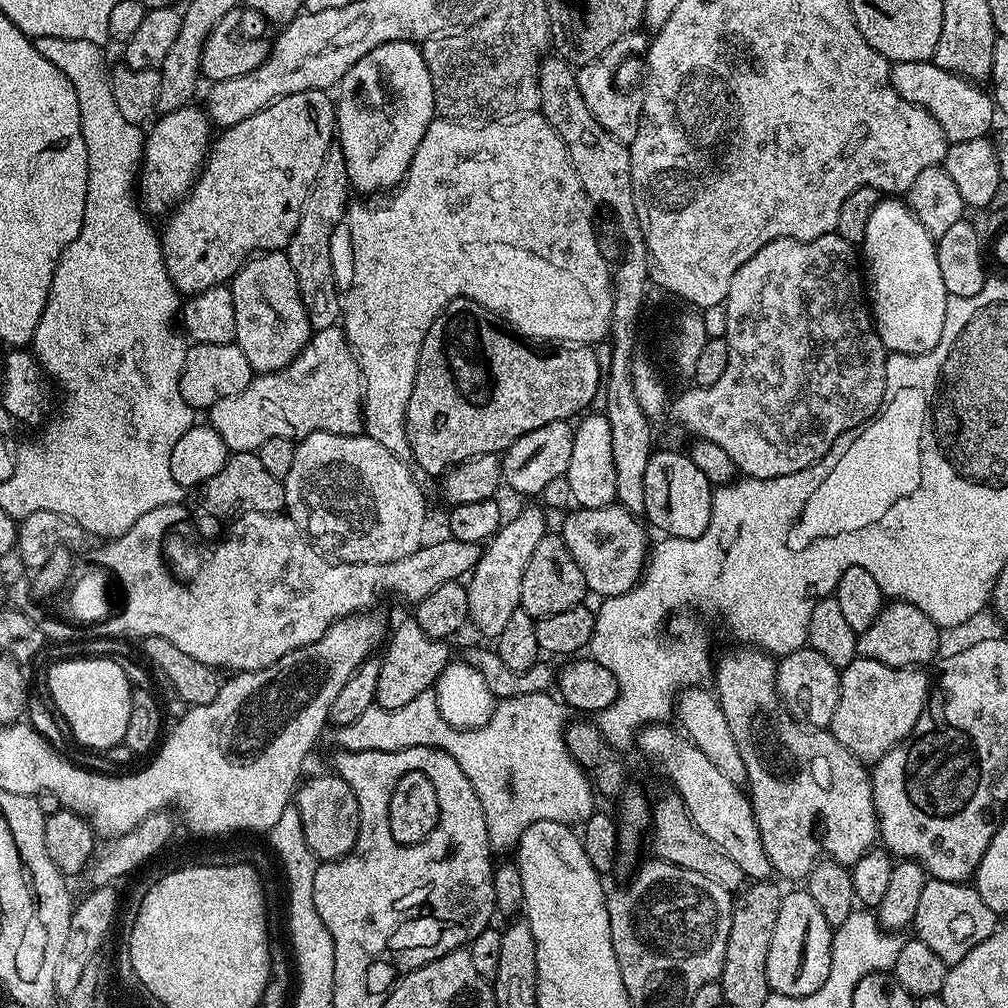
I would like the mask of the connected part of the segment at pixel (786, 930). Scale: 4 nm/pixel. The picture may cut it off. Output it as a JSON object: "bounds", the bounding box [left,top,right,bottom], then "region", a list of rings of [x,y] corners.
{"bounds":[766,890,833,996],"region":[[[807,890],[785,891],[780,897],[778,922],[774,922],[774,938],[770,938],[770,954],[766,954],[769,989],[783,996],[814,994],[830,974],[833,931]]]}

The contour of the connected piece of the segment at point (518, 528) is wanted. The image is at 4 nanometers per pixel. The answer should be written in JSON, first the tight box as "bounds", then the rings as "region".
{"bounds":[466,508,549,638],"region":[[[524,508],[513,520],[505,519],[491,540],[483,545],[480,560],[466,580],[468,590],[468,618],[484,636],[495,638],[502,634],[506,621],[520,607],[522,574],[526,574],[526,562],[534,554],[534,546],[542,542],[549,531],[545,509]]]}

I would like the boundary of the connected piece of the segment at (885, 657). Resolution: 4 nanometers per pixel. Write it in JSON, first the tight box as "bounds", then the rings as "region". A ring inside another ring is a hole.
{"bounds":[856,600,941,668],"region":[[[904,600],[885,603],[884,609],[874,618],[870,630],[856,637],[856,654],[859,659],[882,662],[895,668],[919,668],[928,666],[940,648],[941,629],[937,628],[918,606],[910,606]]]}

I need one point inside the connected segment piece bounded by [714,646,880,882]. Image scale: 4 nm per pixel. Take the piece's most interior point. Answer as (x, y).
(811, 798)

